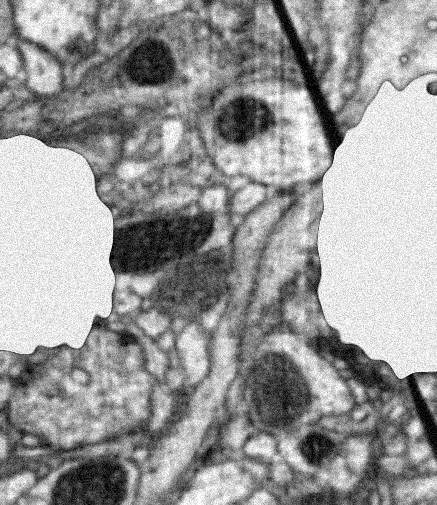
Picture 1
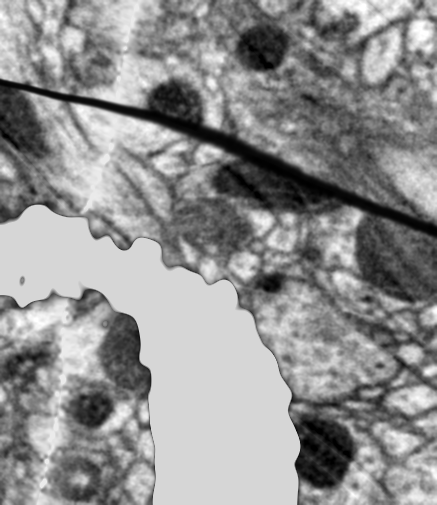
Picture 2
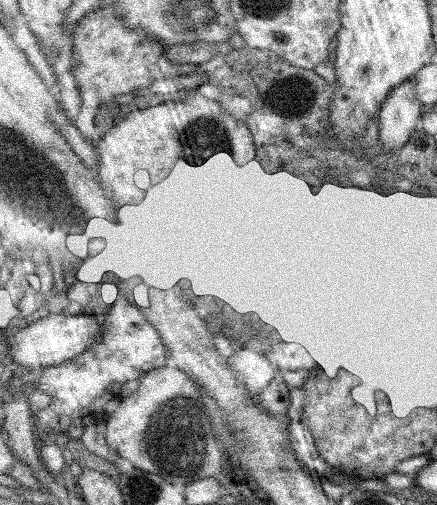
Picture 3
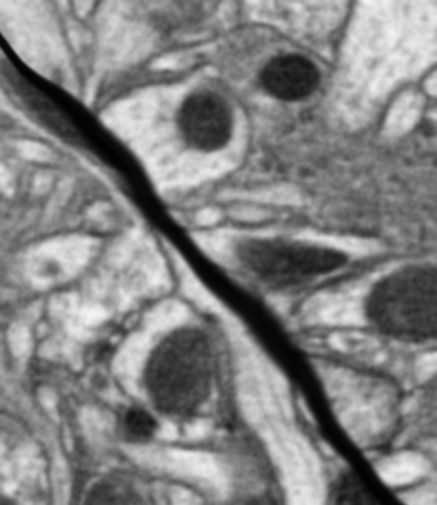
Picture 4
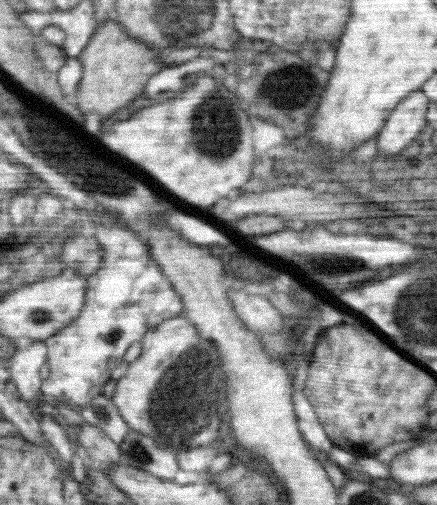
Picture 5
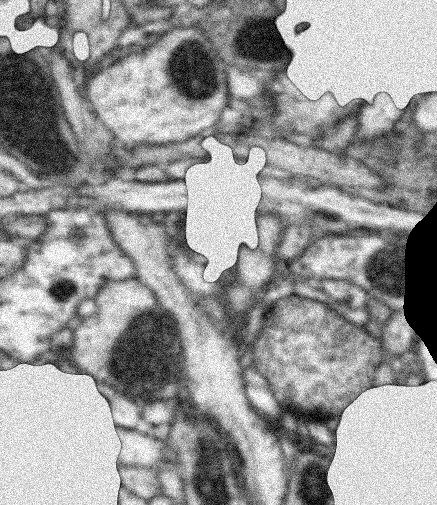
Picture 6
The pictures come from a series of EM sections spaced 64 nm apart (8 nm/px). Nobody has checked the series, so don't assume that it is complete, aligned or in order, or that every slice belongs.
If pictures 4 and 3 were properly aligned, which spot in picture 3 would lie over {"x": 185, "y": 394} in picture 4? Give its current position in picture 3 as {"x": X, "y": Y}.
{"x": 185, "y": 456}

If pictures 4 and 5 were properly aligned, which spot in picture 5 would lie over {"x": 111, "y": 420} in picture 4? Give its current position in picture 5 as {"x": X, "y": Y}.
{"x": 114, "y": 453}

